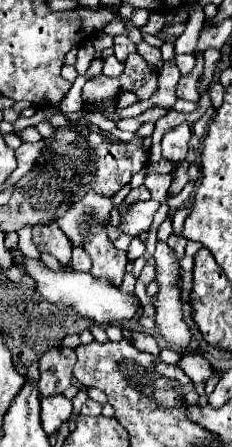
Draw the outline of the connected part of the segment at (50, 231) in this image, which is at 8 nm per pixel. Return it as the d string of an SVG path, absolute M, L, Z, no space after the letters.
M55 222L49 226L37 226L33 238L41 252L49 252L63 266L71 266L71 242Z

